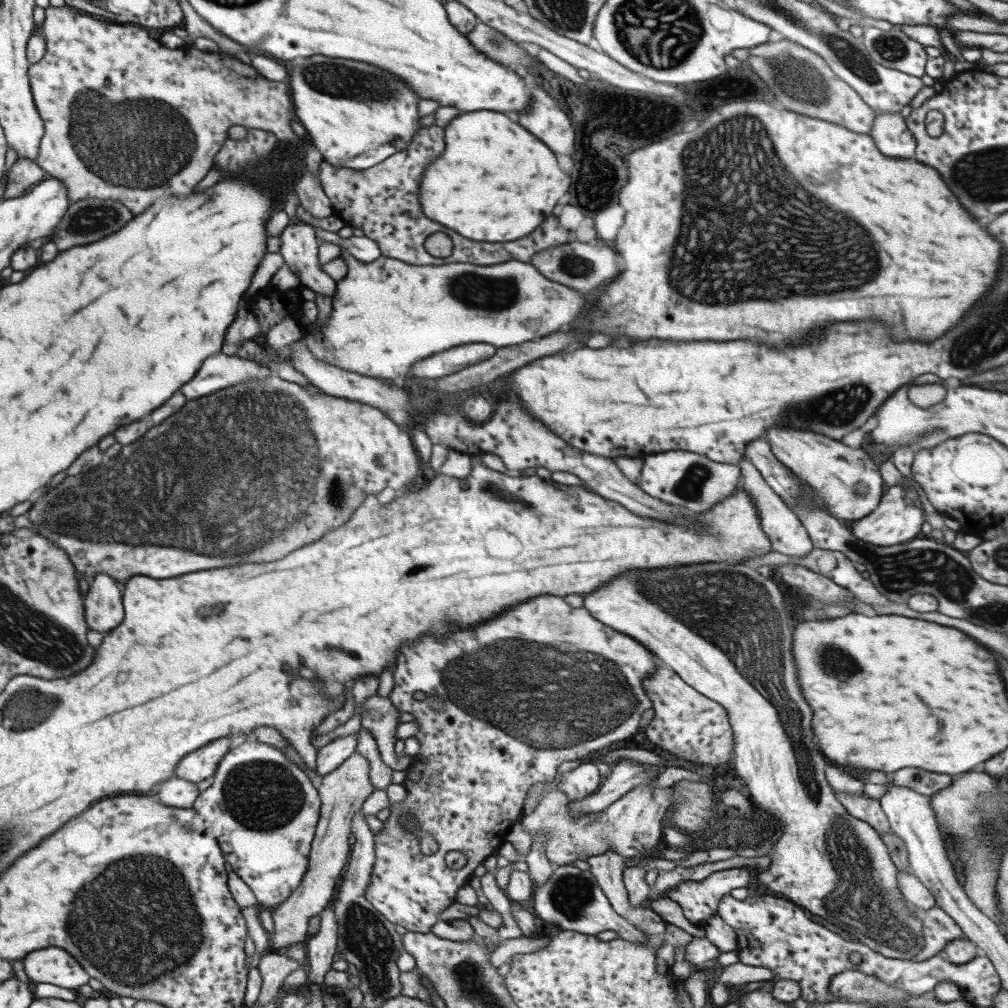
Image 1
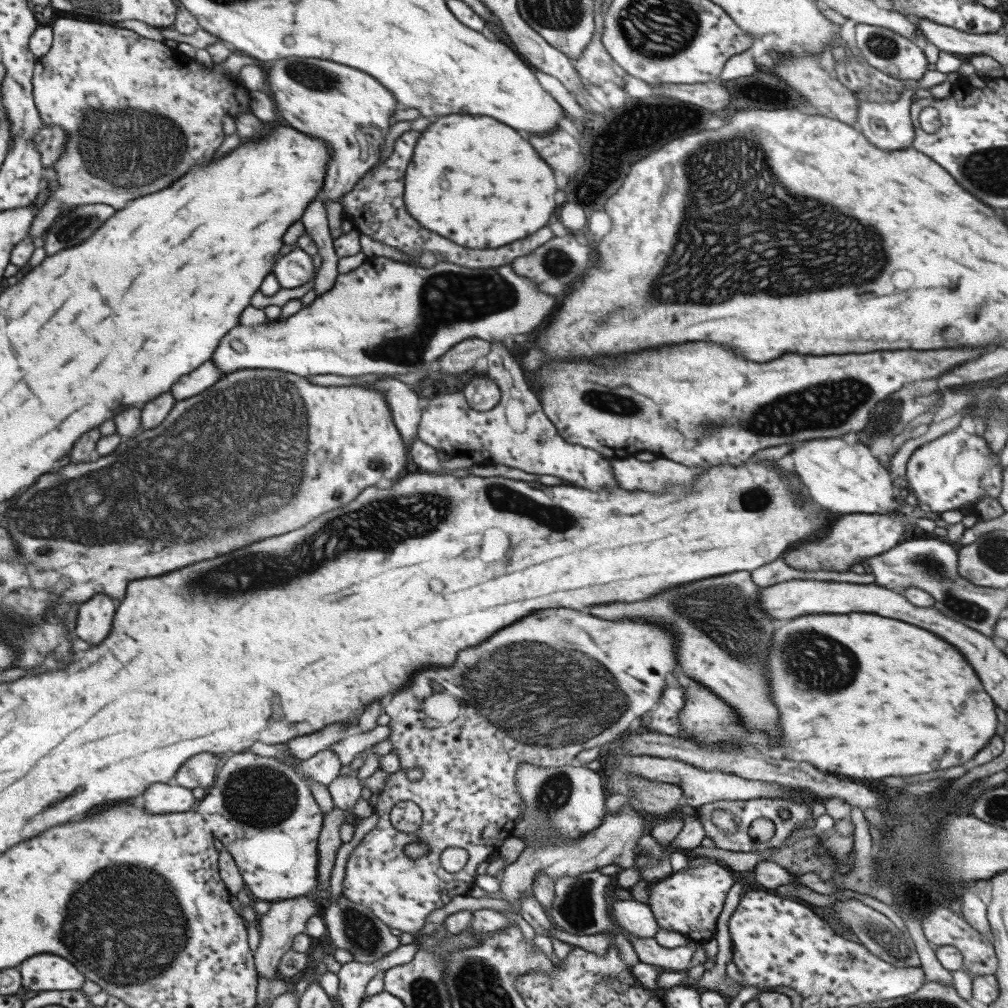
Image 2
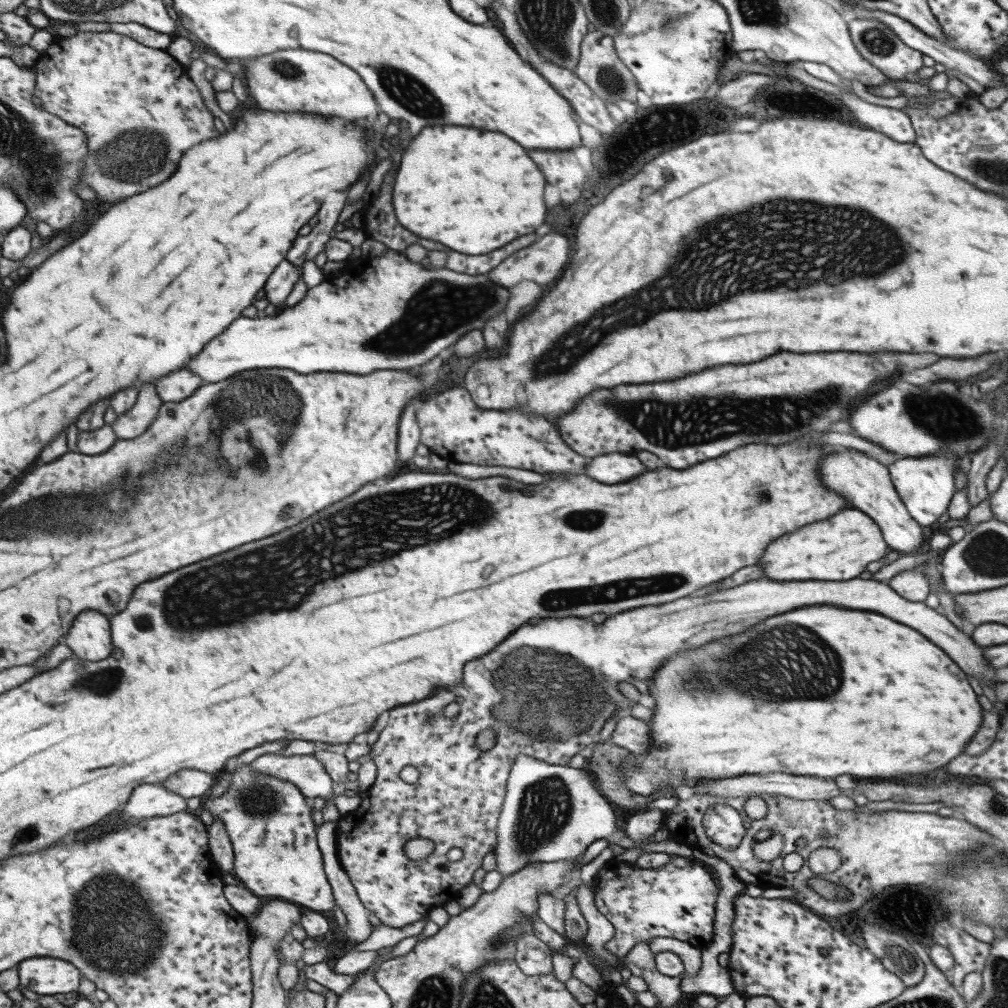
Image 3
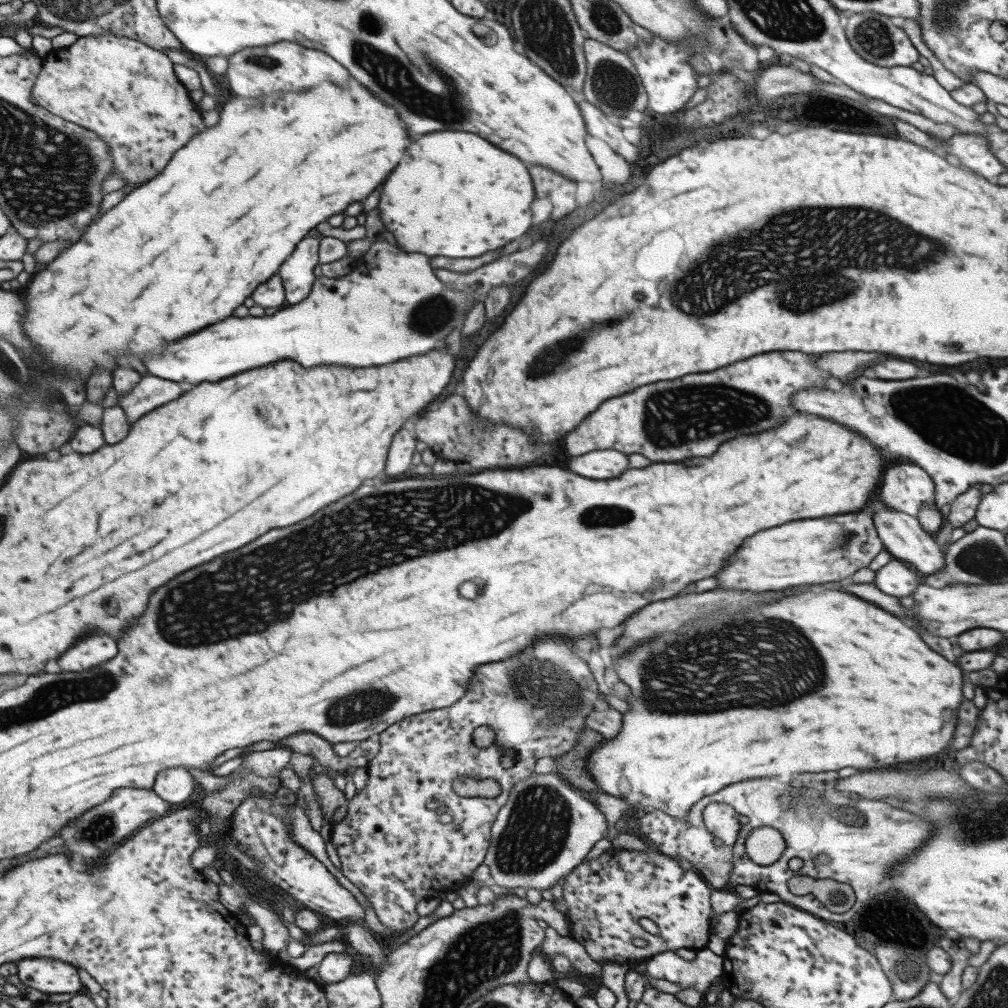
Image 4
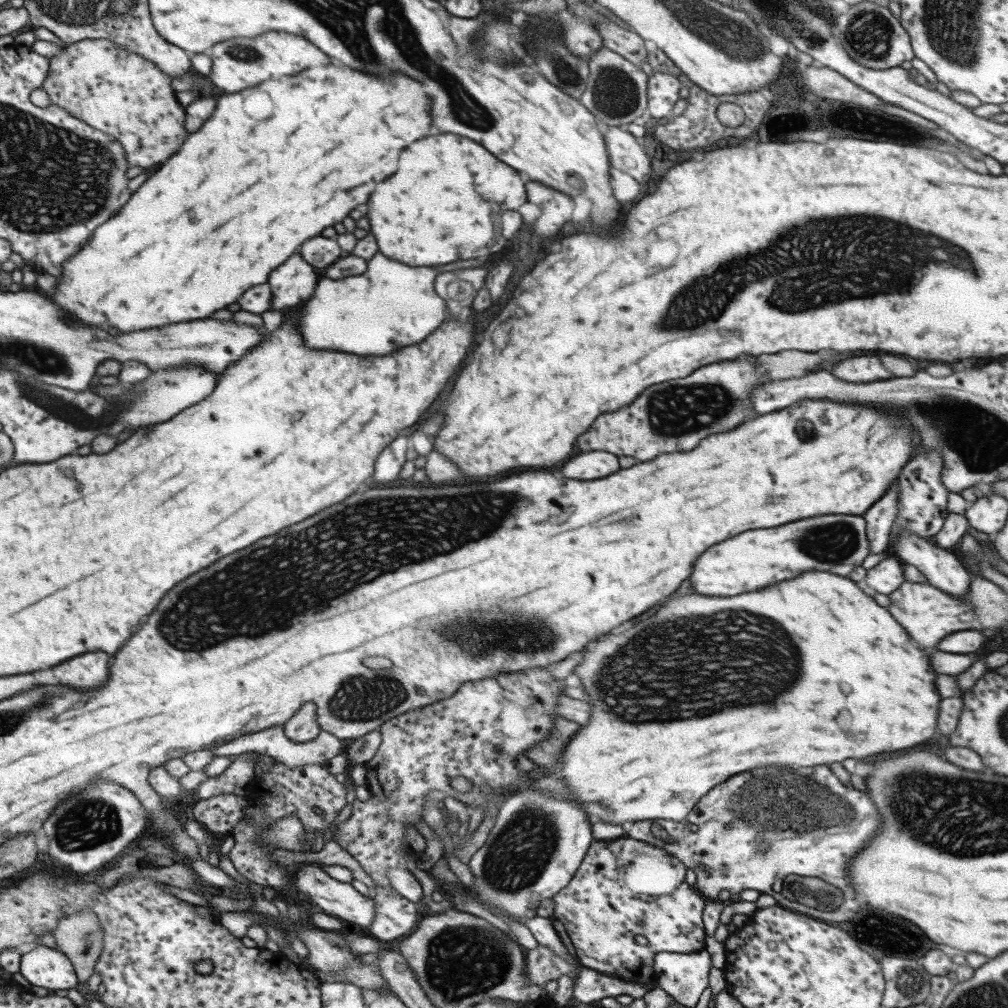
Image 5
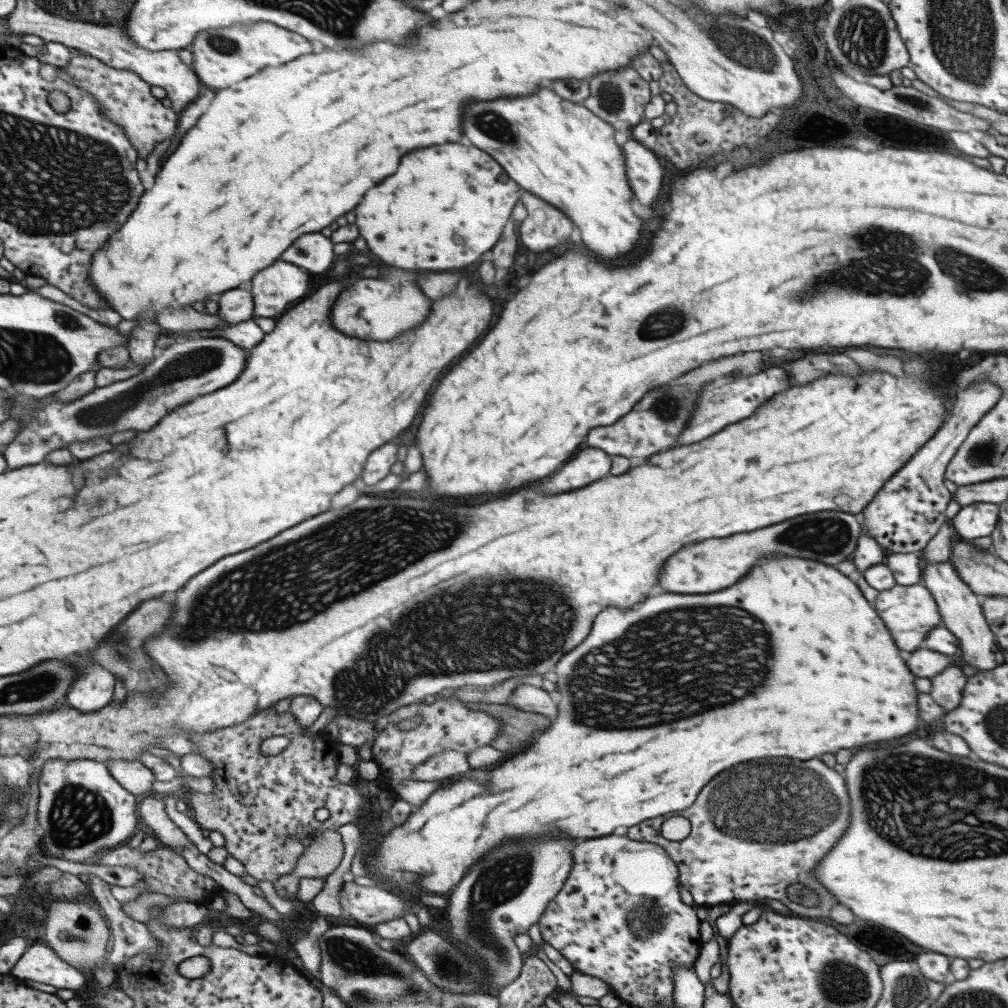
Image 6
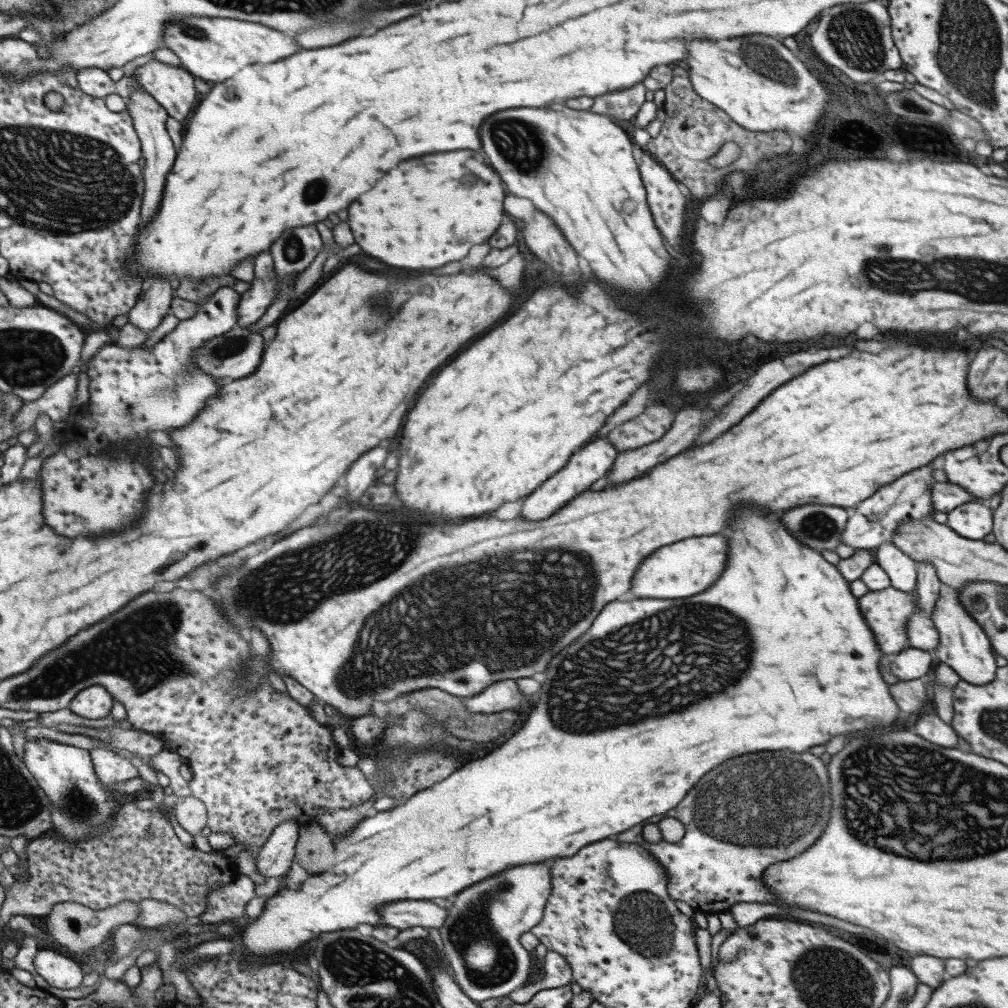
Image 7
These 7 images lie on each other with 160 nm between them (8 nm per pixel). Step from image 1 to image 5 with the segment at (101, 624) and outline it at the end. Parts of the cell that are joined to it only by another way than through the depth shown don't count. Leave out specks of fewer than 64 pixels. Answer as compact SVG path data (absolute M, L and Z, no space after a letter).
M103 651L88 652L76 656L53 668L54 676L74 690L93 691L107 683L109 655Z

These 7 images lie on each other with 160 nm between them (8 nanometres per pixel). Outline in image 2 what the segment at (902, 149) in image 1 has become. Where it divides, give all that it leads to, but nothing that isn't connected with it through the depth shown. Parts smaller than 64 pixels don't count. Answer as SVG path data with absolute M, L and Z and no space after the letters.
M905 89L893 102L858 100L855 128L881 150L912 146L914 130L910 119L911 92Z

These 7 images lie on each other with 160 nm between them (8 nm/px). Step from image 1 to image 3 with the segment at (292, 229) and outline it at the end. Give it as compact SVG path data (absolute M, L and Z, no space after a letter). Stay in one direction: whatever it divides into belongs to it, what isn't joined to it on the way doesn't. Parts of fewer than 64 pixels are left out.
M281 260L275 270L271 272L271 276L267 278L265 286L263 286L265 291L263 299L267 299L268 304L270 303L275 307L276 304L283 302L287 298L300 276L301 269L298 266L291 264L288 260Z

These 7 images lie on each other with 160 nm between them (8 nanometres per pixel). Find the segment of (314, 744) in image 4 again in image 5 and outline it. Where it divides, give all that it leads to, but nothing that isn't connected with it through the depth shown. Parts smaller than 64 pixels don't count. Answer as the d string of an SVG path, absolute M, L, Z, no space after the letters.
M310 702L302 704L292 718L281 726L291 742L309 742L320 733L314 708L315 705Z

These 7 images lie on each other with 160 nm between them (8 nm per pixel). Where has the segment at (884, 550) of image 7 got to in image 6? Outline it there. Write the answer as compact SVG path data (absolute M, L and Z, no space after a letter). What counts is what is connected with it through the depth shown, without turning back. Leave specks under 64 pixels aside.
M886 552L885 566L892 572L895 585L911 586L921 583L921 558L918 553L899 554Z

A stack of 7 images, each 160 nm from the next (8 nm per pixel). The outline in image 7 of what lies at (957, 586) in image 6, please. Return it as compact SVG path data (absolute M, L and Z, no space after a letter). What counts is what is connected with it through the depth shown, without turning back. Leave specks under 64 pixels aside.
M941 584L938 588L938 596L934 601L930 619L937 629L939 637L937 648L933 648L937 656L936 660L952 668L966 683L981 686L991 682L996 671L996 655L983 629L961 606L958 590Z

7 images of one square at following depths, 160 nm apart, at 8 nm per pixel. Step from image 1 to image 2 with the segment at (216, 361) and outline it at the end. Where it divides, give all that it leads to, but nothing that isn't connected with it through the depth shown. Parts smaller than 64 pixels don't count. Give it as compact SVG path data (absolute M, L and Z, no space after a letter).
M207 360L205 364L201 364L193 372L181 376L175 384L171 385L169 391L174 396L175 401L185 400L186 398L203 392L203 390L215 384L223 376L217 368L213 368L213 362Z

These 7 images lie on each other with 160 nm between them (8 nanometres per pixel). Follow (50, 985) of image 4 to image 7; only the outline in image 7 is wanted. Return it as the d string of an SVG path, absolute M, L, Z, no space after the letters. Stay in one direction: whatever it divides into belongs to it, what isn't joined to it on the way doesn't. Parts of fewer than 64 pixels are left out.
M41 948L33 959L36 972L51 986L73 990L83 984L87 969L80 966L76 957L65 952Z

